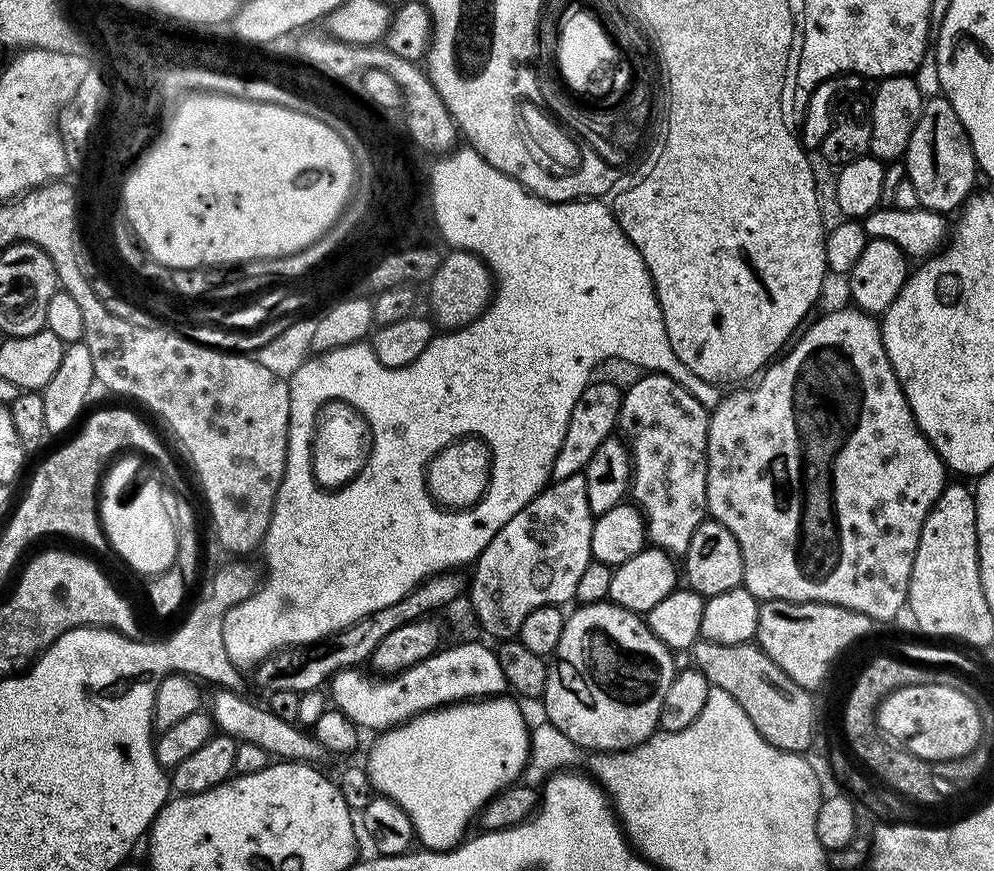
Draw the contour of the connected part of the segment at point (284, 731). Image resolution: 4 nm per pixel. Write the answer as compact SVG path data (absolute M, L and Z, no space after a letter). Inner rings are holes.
M224 686L213 692L216 693L212 696L210 715L215 727L223 735L230 736L237 742L254 742L254 746L262 746L269 757L279 758L284 762L320 762L316 760L325 759L325 750L311 731L290 722L282 722L282 718L276 717L263 703L255 704L254 701L239 696L231 687Z

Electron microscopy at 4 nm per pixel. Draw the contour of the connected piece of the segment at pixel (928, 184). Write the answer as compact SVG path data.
M936 94L933 100L932 97L925 99L918 126L914 126L914 134L910 134L910 146L905 150L902 161L907 180L914 182L920 207L929 208L932 212L955 213L977 187L978 165L968 131L943 94Z

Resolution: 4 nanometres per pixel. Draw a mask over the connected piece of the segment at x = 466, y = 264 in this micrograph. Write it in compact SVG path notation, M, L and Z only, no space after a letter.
M449 251L449 256L437 263L428 288L428 300L432 303L431 315L444 330L463 330L477 320L492 303L494 277L492 269L473 252Z

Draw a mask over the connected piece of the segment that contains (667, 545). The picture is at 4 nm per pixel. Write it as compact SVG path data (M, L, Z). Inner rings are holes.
M661 372L642 374L629 388L623 389L618 428L622 433L632 454L632 483L630 496L637 508L644 514L646 521L646 536L655 547L661 548L673 558L683 557L684 551L690 546L690 538L694 538L694 530L708 516L708 503L706 502L706 470L708 469L708 417L709 409L704 409L704 404L695 396L695 391L678 386L674 378L664 376Z

